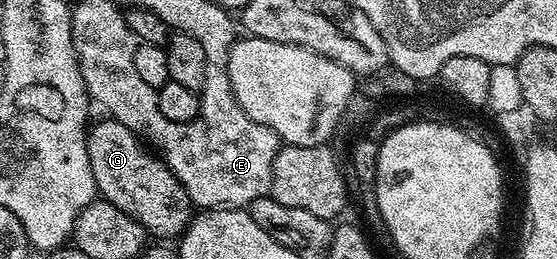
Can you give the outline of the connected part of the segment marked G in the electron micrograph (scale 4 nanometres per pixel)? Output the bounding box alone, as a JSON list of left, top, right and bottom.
[85,118,195,237]

